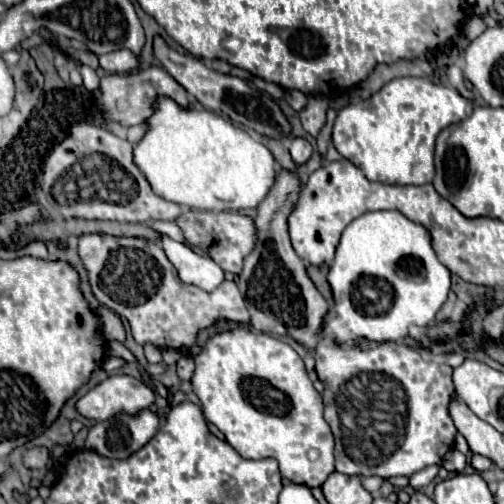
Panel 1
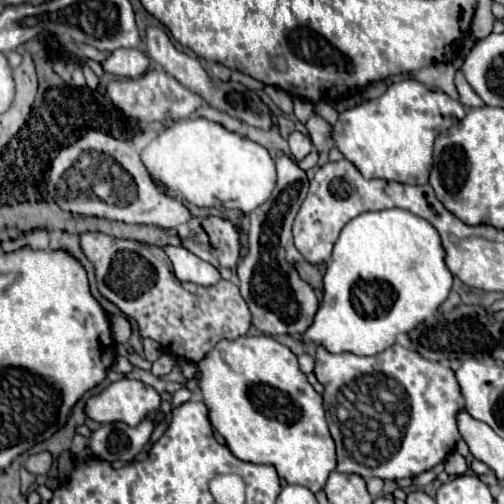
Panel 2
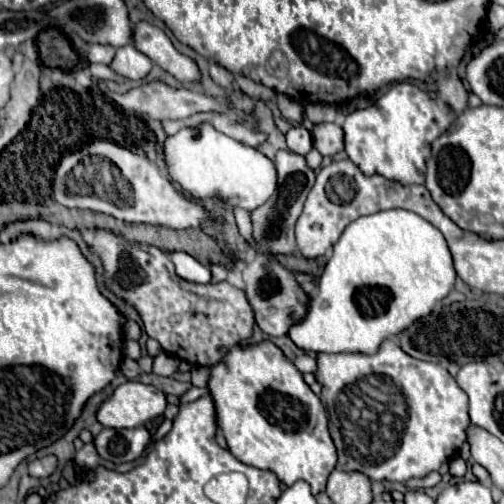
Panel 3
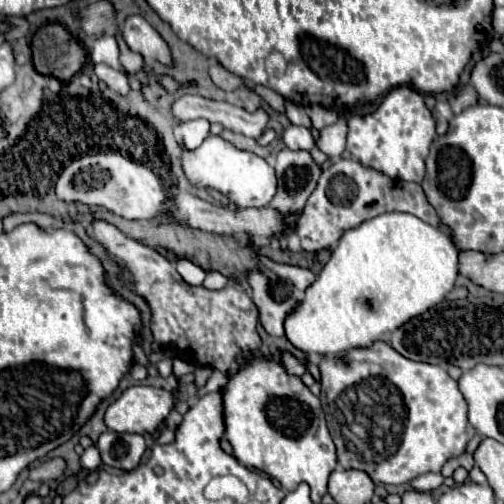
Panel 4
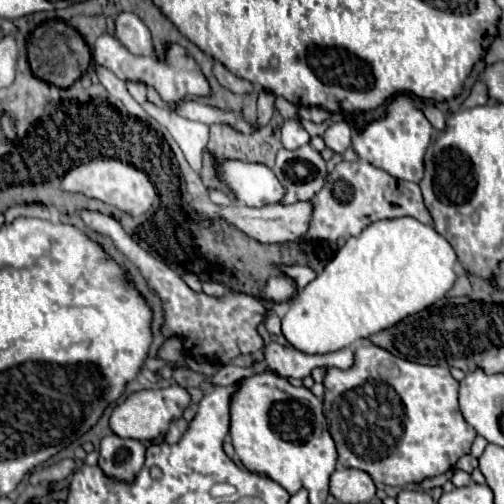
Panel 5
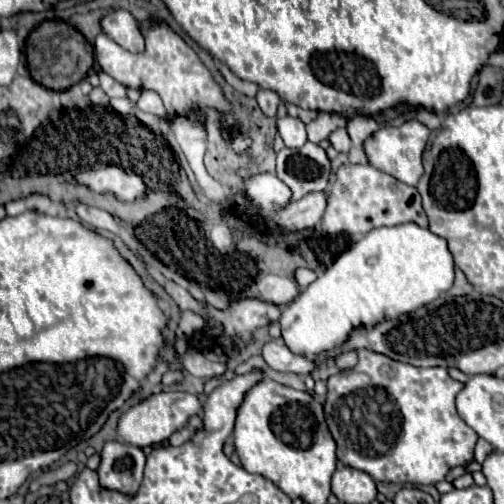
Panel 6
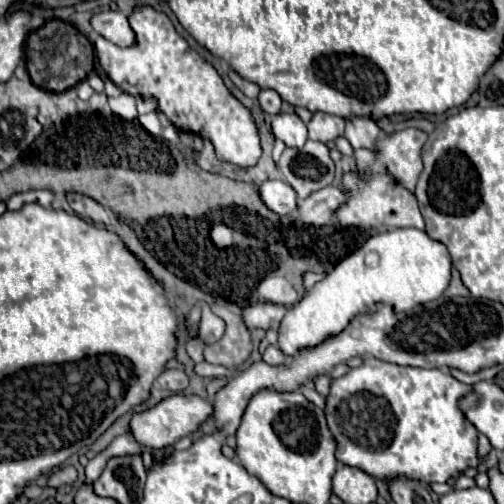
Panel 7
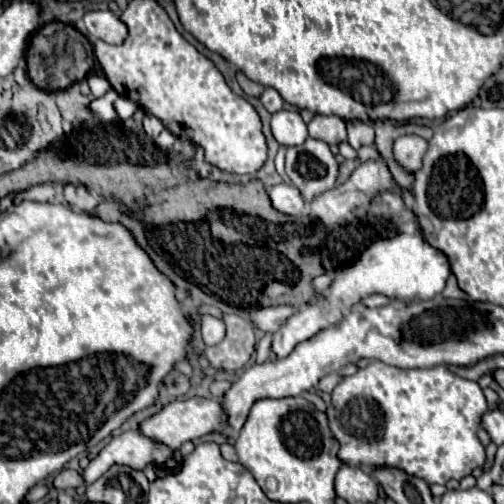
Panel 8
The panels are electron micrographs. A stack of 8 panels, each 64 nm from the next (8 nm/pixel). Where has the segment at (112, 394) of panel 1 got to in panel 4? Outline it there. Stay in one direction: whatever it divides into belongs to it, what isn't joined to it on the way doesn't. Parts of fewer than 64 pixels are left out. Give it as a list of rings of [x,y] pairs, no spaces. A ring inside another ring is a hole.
[[[130,386],[104,414],[104,424],[114,432],[154,432],[174,408],[174,394],[152,386]]]

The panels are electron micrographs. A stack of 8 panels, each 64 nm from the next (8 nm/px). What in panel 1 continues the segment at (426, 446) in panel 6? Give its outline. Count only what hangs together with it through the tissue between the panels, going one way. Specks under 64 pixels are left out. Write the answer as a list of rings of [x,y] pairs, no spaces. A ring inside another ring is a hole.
[[[330,336],[314,352],[318,378],[324,382],[324,418],[336,440],[336,470],[358,476],[412,476],[414,472],[440,464],[444,454],[454,446],[456,428],[448,414],[448,402],[454,396],[452,368],[428,362],[418,350],[406,344],[368,344],[360,340],[356,348],[344,348]]]

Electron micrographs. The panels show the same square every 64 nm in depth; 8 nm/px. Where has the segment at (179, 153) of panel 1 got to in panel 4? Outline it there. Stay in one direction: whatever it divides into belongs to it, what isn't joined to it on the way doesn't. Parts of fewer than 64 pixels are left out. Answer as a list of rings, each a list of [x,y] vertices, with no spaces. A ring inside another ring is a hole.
[[[208,134],[208,138],[202,142],[202,146],[188,150],[180,144],[180,160],[186,180],[194,188],[204,190],[218,190],[228,196],[230,202],[234,202],[240,208],[262,208],[268,206],[272,196],[276,194],[276,172],[274,168],[258,154],[240,150],[232,142],[220,138],[218,134]]]

